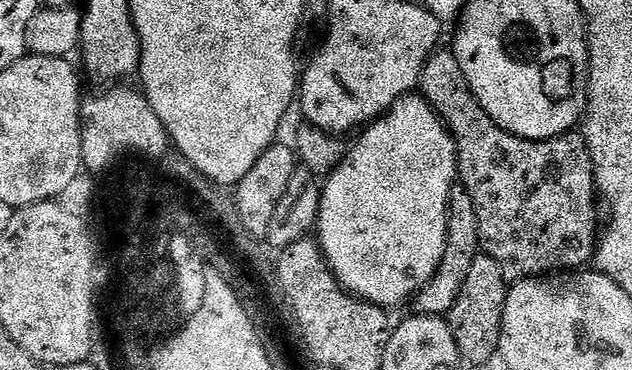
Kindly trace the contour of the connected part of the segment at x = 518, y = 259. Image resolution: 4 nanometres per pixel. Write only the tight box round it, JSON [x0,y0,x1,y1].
[418,50,602,282]

